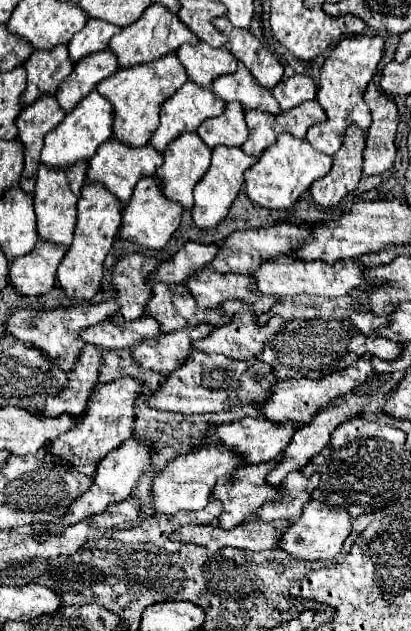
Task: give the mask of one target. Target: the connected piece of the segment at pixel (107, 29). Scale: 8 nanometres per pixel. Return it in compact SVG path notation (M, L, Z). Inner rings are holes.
M90 19L86 23L86 27L76 33L72 37L72 41L68 43L68 51L72 61L80 61L84 55L96 53L96 51L104 51L112 39L112 35L120 33L122 29L112 25L112 23L104 23L100 19Z

